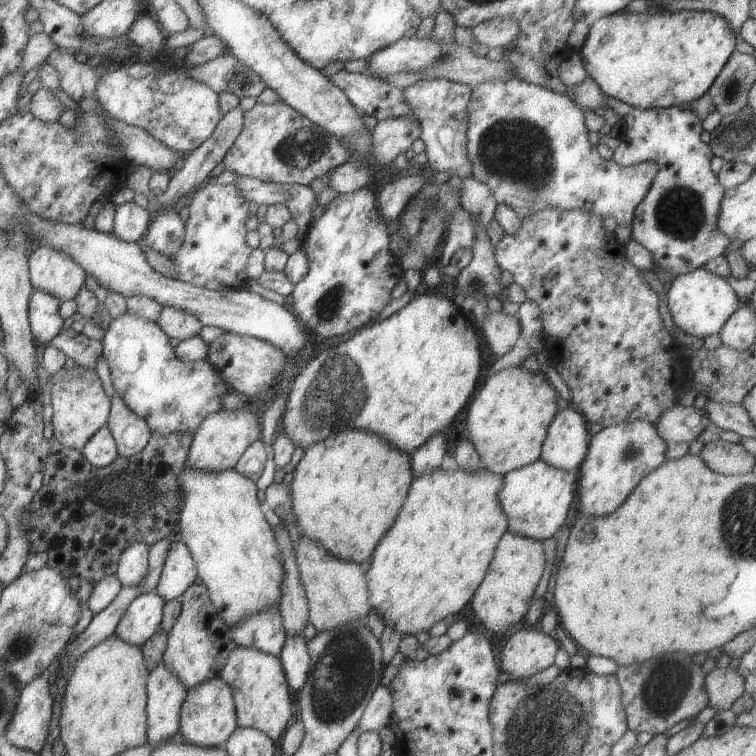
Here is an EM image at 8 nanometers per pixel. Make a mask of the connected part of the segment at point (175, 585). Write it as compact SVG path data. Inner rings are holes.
M175 537L168 551L155 590L165 601L179 600L181 594L196 582L197 566L186 543Z

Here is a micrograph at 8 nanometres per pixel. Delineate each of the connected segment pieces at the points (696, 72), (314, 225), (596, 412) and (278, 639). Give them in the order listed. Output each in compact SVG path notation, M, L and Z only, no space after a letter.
M686 9L678 12L664 11L660 14L622 14L618 12L610 16L603 16L597 21L594 21L594 24L590 25L588 38L586 38L579 54L581 55L587 74L598 83L599 88L602 89L606 97L616 98L616 100L621 100L633 107L659 109L689 104L693 100L700 98L703 94L708 93L708 89L714 84L714 81L720 74L722 68L724 68L726 62L728 62L730 56L735 53L736 42L738 42L736 40L736 32L728 24L728 20L713 12Z
M367 185L356 192L339 194L323 207L324 213L310 222L310 228L300 240L308 257L309 272L306 278L295 284L291 295L294 314L304 328L330 340L374 323L378 314L392 302L392 290L398 281L404 278L405 269L390 250L388 222L382 217L377 206L375 189Z
M544 208L544 210L540 210L540 212L536 212L536 214L528 216L528 218L523 218L520 230L514 236L504 232L504 237L499 244L496 244L496 262L498 262L502 270L508 270L514 276L514 282L525 290L527 300L538 304L540 322L542 322L543 328L542 343L545 345L544 353L571 390L571 404L585 416L588 424L599 424L604 428L621 422L645 420L656 425L656 422L660 420L660 416L678 402L678 390L682 386L682 376L686 374L690 362L688 362L686 356L680 354L680 346L676 346L672 334L668 332L664 322L662 322L662 318L660 318L659 294L656 289L649 283L644 282L640 269L626 257L625 244L618 241L617 238L608 238L602 222L603 219L600 216L590 214L586 210Z
M270 606L260 614L252 614L229 630L238 647L257 648L278 658L287 637L279 606Z

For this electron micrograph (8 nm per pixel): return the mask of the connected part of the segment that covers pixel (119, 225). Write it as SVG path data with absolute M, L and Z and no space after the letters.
M134 201L118 205L115 210L113 235L121 241L140 243L151 223L152 213Z

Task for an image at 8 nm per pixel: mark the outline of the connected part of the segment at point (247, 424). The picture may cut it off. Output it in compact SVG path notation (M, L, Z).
M248 400L243 408L236 410L220 410L214 414L208 414L204 422L200 424L198 432L193 434L193 441L188 451L187 463L194 470L204 472L224 472L232 470L240 457L254 442L261 439L262 427L258 424L254 412L248 409Z

